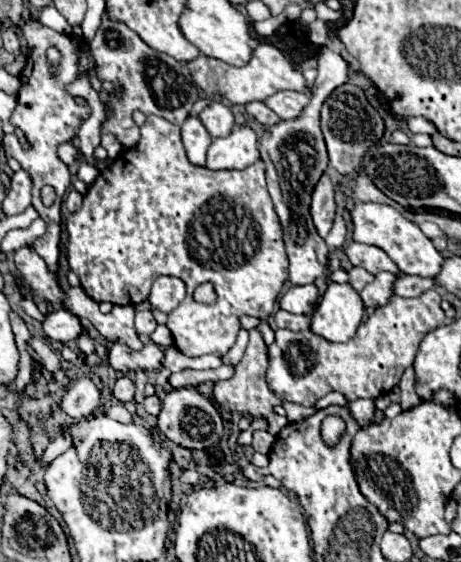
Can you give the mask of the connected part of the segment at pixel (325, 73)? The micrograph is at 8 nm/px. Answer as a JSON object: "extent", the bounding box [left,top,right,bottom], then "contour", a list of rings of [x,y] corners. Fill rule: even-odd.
{"extent":[259,48,347,284],"contour":[[[323,48],[319,52],[317,80],[315,86],[311,88],[309,106],[305,106],[305,110],[297,118],[281,120],[277,126],[267,128],[259,138],[261,160],[265,162],[267,168],[265,174],[267,174],[269,194],[285,234],[291,284],[311,284],[315,282],[315,278],[323,276],[327,268],[329,249],[313,226],[313,220],[309,216],[309,204],[311,204],[311,194],[315,184],[319,182],[321,174],[329,166],[325,140],[319,128],[319,110],[321,104],[327,100],[327,96],[345,82],[347,82],[347,62],[339,54]]]}

